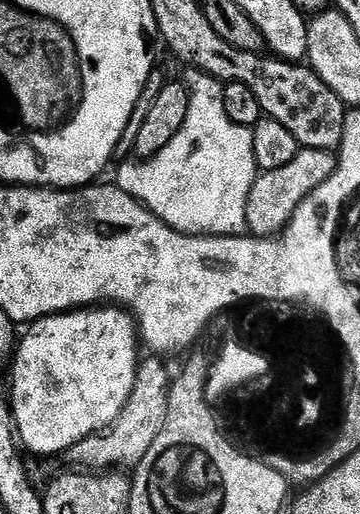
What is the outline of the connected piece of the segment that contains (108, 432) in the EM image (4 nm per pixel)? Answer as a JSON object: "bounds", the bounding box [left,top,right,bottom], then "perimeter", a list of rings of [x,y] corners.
{"bounds":[69,355,173,471],"perimeter":[[[147,355],[140,360],[137,379],[133,383],[133,395],[129,395],[129,403],[117,415],[112,425],[102,433],[94,433],[81,439],[69,450],[69,457],[76,461],[76,466],[87,471],[131,471],[149,455],[149,447],[161,435],[161,427],[165,427],[165,415],[169,411],[169,391],[173,380],[172,370],[162,365],[160,358]]]}

